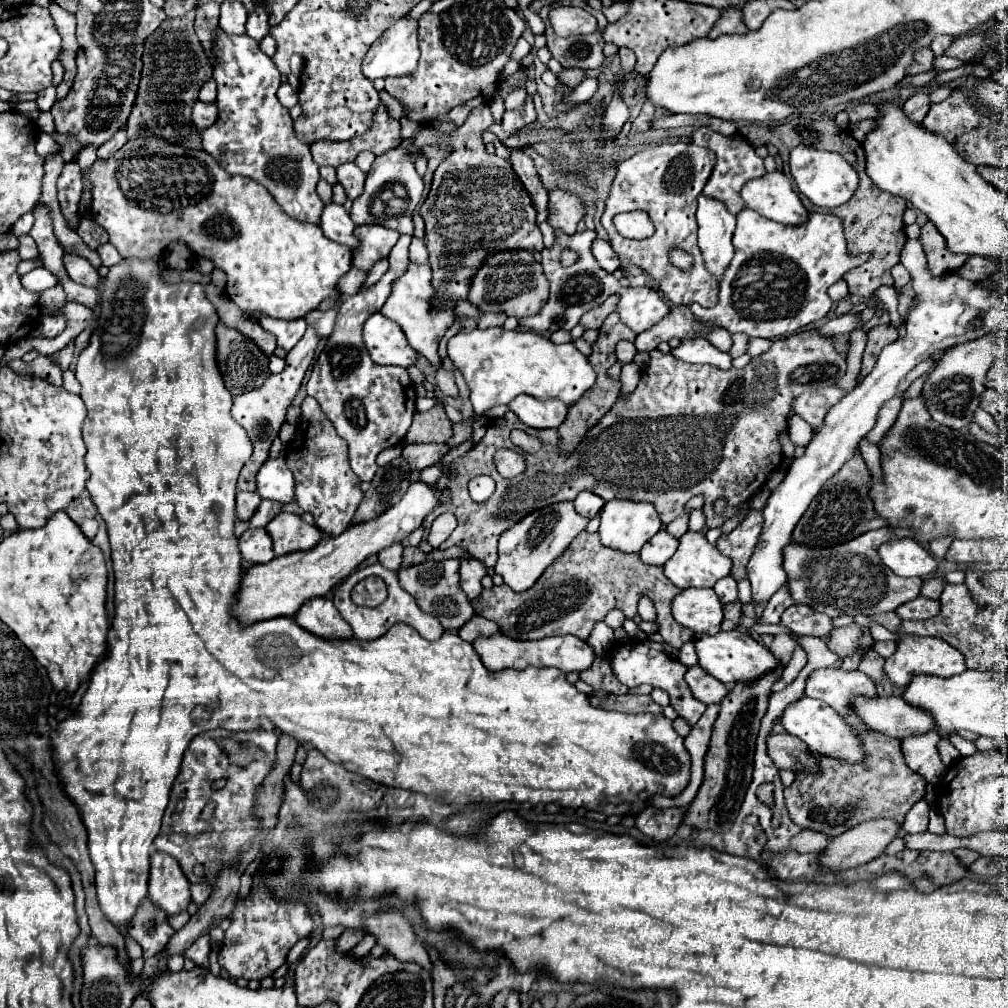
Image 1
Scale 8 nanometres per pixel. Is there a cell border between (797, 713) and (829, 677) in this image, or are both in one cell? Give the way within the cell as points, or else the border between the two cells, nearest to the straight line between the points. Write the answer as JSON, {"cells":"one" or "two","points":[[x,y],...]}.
{"cells":"two","points":[[805,695],[810,698],[823,700],[830,708],[838,712],[859,735]]}

